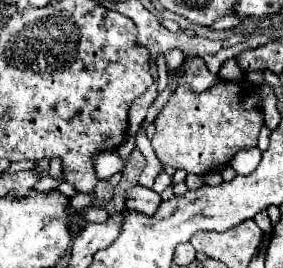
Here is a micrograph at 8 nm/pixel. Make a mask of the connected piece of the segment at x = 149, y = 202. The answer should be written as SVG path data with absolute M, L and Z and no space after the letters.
M135 185L125 193L125 209L137 211L149 217L157 211L159 203L161 203L161 197L153 189L147 189L141 185Z

